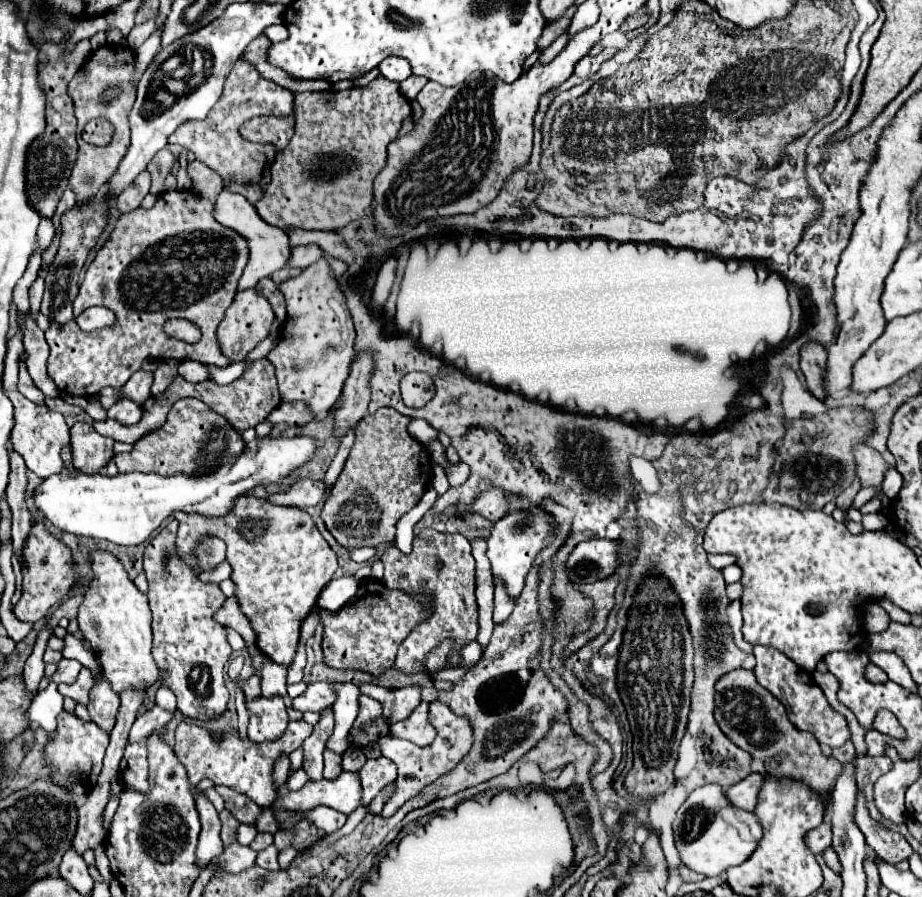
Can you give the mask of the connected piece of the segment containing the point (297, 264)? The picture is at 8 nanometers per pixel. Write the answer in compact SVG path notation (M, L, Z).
M307 244L307 246L295 246L291 250L291 256L289 256L289 262L287 266L291 268L307 268L311 266L313 262L317 262L321 258L323 250L317 246L317 244Z

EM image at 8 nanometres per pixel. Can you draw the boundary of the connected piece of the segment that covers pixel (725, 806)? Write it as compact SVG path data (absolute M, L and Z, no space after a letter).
M711 784L693 790L681 804L673 822L673 836L679 858L689 870L695 870L703 876L717 876L729 866L737 866L749 858L761 840L761 826L755 814L729 806L725 790Z

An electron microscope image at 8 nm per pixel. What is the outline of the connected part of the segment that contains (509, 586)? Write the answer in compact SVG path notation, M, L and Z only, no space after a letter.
M531 506L527 510L519 510L517 514L507 514L499 522L493 524L491 536L487 538L487 558L491 562L493 580L501 580L511 600L515 600L525 584L525 574L535 560L535 554L545 546L545 536L553 534L551 522L547 522L547 512L541 506Z

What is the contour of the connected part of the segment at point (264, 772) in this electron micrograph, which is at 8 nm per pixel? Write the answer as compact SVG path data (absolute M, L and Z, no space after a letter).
M305 720L289 722L289 726L281 738L259 744L249 738L241 738L239 730L235 730L235 728L229 728L221 736L217 736L207 728L201 728L201 726L195 726L189 722L181 722L175 730L175 756L185 766L191 786L197 786L203 778L209 778L215 784L229 786L229 788L249 796L261 808L270 808L273 805L275 792L277 792L273 786L273 778L271 778L273 762L277 760L279 754L283 754L283 752L291 754L295 748L299 748L303 744L303 740L311 734L311 730L313 730L313 726L307 724Z

